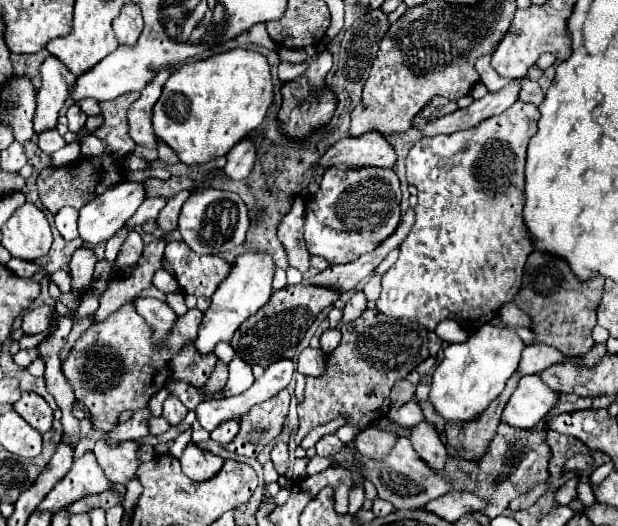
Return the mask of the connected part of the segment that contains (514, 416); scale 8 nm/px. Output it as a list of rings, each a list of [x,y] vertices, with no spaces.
[[[523,376],[503,410],[503,420],[515,428],[533,428],[557,402],[559,394],[539,376]]]

